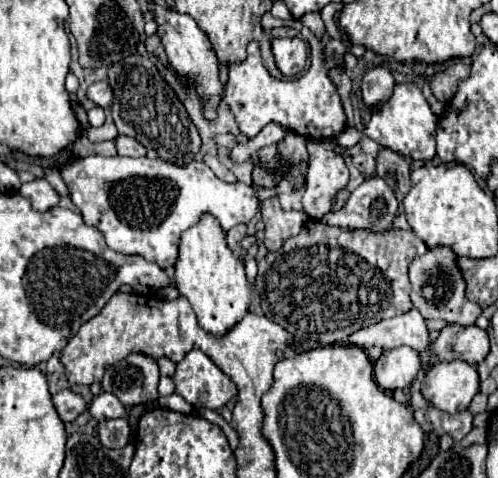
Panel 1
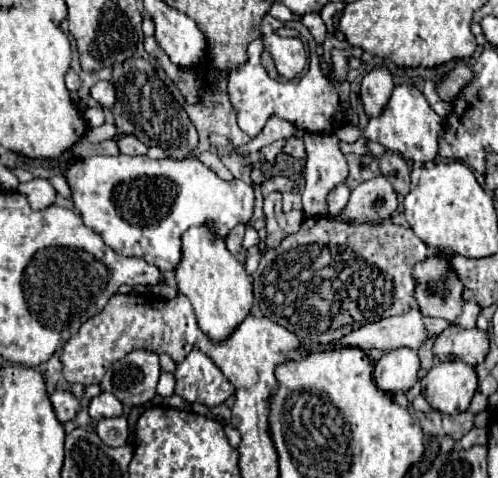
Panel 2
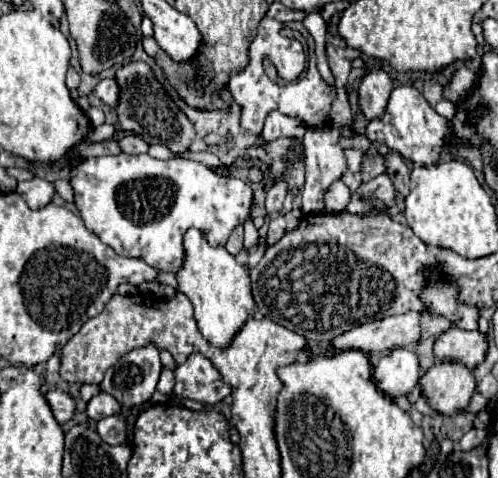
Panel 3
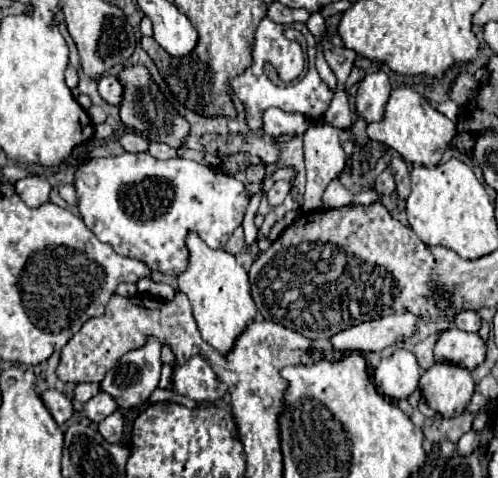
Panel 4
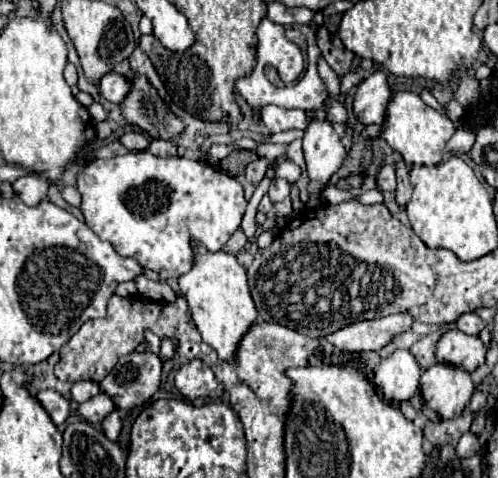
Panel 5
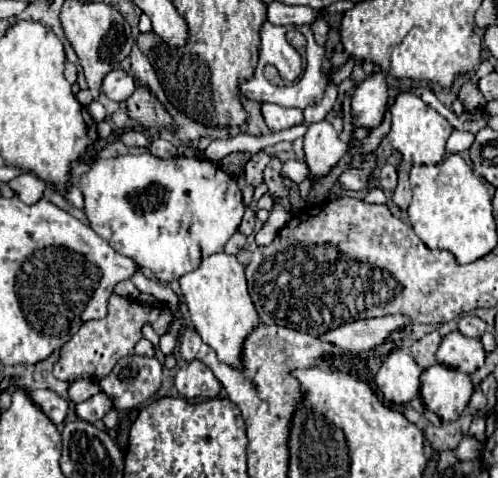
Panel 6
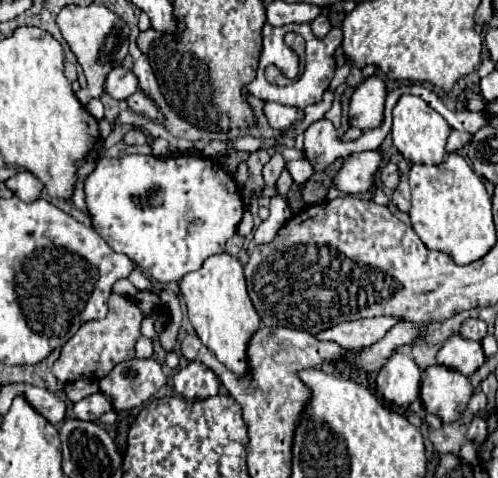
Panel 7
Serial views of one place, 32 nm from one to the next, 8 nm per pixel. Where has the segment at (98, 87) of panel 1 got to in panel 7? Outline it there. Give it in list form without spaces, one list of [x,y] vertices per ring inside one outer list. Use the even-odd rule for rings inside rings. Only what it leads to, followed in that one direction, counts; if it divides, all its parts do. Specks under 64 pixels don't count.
[[[114,68],[114,70],[106,76],[104,92],[106,92],[108,96],[112,96],[114,100],[126,100],[126,98],[132,96],[136,90],[138,90],[138,78],[134,76],[132,70]]]

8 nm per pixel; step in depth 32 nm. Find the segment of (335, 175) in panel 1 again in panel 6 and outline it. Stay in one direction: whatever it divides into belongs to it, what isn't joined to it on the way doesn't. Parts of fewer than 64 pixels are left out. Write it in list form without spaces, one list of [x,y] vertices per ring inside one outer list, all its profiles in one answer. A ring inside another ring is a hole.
[[[328,120],[314,122],[304,134],[304,154],[310,178],[324,178],[346,156],[348,146],[340,142],[338,132]]]

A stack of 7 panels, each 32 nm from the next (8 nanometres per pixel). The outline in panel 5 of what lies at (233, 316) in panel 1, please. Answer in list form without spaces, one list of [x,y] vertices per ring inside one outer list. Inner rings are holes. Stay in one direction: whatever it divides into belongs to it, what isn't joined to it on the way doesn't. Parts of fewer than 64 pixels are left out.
[[[192,240],[192,248],[194,248],[194,264],[190,272],[178,278],[180,292],[186,296],[190,304],[190,314],[196,328],[202,334],[202,340],[210,344],[222,360],[232,360],[240,336],[248,332],[248,328],[256,322],[258,316],[250,296],[246,270],[236,262],[236,256],[230,256],[222,250],[210,252],[198,240]]]

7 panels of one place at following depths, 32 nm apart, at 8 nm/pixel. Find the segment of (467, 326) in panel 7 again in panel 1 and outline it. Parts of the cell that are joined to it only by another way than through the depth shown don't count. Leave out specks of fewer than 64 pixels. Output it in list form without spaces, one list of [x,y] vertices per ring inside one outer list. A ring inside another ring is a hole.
[[[448,246],[428,248],[422,256],[416,256],[410,262],[408,276],[410,276],[412,304],[426,320],[440,318],[460,326],[472,326],[476,318],[482,314],[480,306],[466,298],[466,282],[464,282],[462,270],[458,268],[458,254],[452,248]]]

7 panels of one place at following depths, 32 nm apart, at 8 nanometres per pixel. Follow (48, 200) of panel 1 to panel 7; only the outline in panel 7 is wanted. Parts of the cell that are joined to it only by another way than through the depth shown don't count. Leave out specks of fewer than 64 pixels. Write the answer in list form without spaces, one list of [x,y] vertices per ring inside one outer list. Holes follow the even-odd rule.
[[[18,172],[10,180],[6,180],[6,186],[24,202],[34,202],[40,198],[44,184],[30,172]]]

